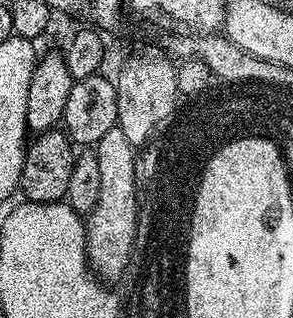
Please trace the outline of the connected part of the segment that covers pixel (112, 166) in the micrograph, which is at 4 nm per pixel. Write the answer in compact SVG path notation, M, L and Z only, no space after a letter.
M118 128L108 129L96 144L96 154L100 161L100 197L96 205L85 216L86 254L97 274L103 280L121 280L126 273L133 241L137 237L140 212L138 205L138 159L136 149Z

